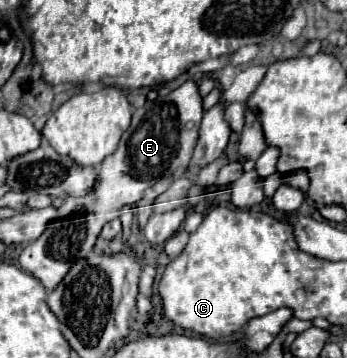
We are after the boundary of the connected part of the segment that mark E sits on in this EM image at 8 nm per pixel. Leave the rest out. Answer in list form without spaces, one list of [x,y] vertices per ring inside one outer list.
[[[186,81],[166,97],[146,101],[144,107],[136,109],[128,131],[120,137],[118,149],[100,163],[92,191],[84,197],[64,199],[64,203],[58,207],[60,215],[50,221],[46,231],[22,251],[18,259],[22,269],[40,279],[48,291],[54,291],[62,277],[66,277],[70,271],[70,265],[94,249],[102,227],[108,221],[120,217],[124,205],[140,201],[148,187],[152,187],[162,177],[170,177],[178,167],[188,167],[194,145],[198,141],[202,115],[202,97],[194,81]]]

